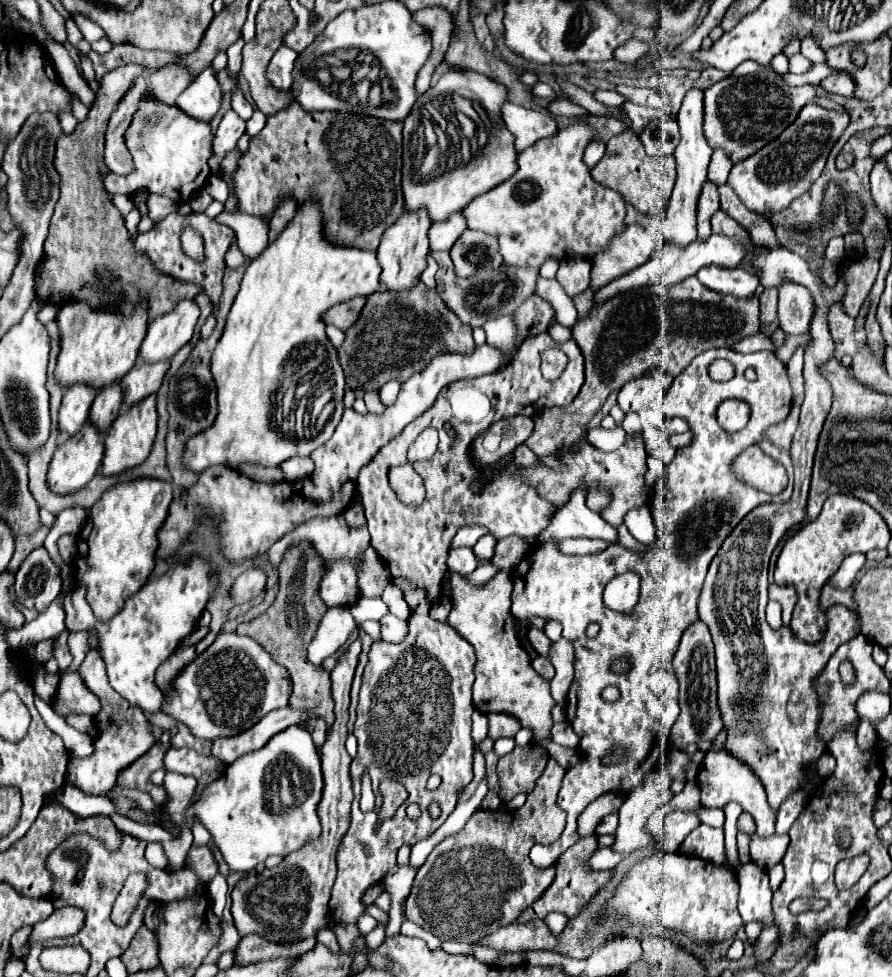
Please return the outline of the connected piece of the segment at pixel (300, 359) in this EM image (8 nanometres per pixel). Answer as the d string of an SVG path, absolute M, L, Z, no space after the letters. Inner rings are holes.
M314 200L304 202L296 216L290 220L290 224L286 226L286 230L272 242L268 244L268 248L250 262L250 266L244 272L242 284L240 284L240 292L234 298L234 304L230 308L230 314L226 318L226 328L222 338L218 340L218 346L212 352L212 362L210 362L210 370L212 370L212 378L216 382L218 388L218 416L214 420L214 424L210 428L206 428L204 432L198 432L196 436L192 436L186 444L184 444L184 454L182 454L182 464L184 468L192 470L192 472L202 472L208 466L214 464L224 464L230 468L240 468L242 464L260 464L260 466L278 466L280 462L294 458L294 456L310 456L312 450L316 450L318 446L322 446L332 434L334 428L338 426L342 412L344 412L344 390L346 390L346 380L344 380L344 370L340 366L340 358L338 358L338 350L332 346L332 342L326 336L326 324L322 320L324 312L330 310L336 304L348 302L354 296L370 296L376 290L380 290L378 286L378 276L380 276L380 264L376 260L376 252L368 252L368 250L360 250L360 248L340 248L340 246L332 246L324 240L322 236L322 216L320 216L320 208Z

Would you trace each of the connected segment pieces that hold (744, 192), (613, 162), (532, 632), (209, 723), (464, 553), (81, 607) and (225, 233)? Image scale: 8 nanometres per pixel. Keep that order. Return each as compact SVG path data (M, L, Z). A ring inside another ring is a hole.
M808 104L776 140L768 142L754 156L734 164L728 176L728 184L734 188L748 210L758 214L776 214L788 208L794 198L810 190L812 182L822 174L832 146L848 124L850 114L826 110L818 104Z
M626 126L626 130L618 136L614 136L608 144L606 144L606 156L592 168L592 176L596 182L618 190L624 194L624 198L638 210L642 212L646 218L650 220L660 220L660 216L666 212L666 204L668 204L668 196L674 188L674 180L676 180L676 158L668 156L668 158L652 158L644 152L644 146L640 142L640 138L634 134L634 130L630 126Z
M530 628L528 630L528 640L530 644L536 648L538 654L550 654L550 648L552 648L552 640L538 628Z
M220 632L212 646L208 646L192 664L188 664L172 686L174 690L170 690L166 698L182 698L182 722L192 730L192 734L206 740L214 740L218 736L234 736L252 728L252 724L256 724L268 712L288 706L292 692L288 672L284 672L284 668L276 664L256 640L238 636L236 632Z
M456 548L450 552L448 556L448 566L450 572L458 572L458 574L470 574L474 572L480 564L490 564L488 560L480 560L472 548Z
M202 558L188 560L186 564L170 568L162 578L150 580L126 600L122 612L110 622L98 622L86 604L84 588L76 588L64 598L66 628L70 632L94 628L100 638L100 654L106 662L112 688L142 710L162 710L164 696L154 684L154 674L158 666L166 662L168 656L178 648L182 638L196 628L214 586L216 578L210 574L210 566Z
M174 212L174 214L168 214L162 222L158 222L154 230L140 234L136 238L136 244L134 244L136 250L144 252L162 274L168 274L168 276L172 276L172 278L176 278L180 282L192 282L192 284L198 284L200 288L204 288L204 294L210 298L214 310L212 310L212 314L208 316L206 324L200 330L200 340L208 338L212 334L214 326L216 326L216 306L218 306L220 296L222 296L222 280L224 280L224 270L226 270L226 252L228 252L232 242L236 242L236 232L230 226L222 226L222 224L214 222L212 218L208 218L206 214L180 216L180 214ZM186 226L196 230L204 238L204 260L202 262L192 260L182 250L180 234L182 234L182 230Z

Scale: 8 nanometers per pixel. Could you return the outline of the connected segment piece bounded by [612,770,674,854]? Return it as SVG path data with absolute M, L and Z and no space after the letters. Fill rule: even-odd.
M654 770L654 772L650 772L650 774L646 776L646 780L644 780L644 784L642 784L640 788L636 788L634 792L628 794L626 802L624 802L624 804L620 806L620 810L618 810L620 826L618 826L618 830L616 830L616 840L614 840L614 844L612 844L612 850L614 850L614 852L632 854L634 850L644 848L644 846L648 846L648 844L652 842L652 836L650 836L644 828L646 828L646 822L648 822L650 814L654 814L658 808L666 806L666 804L674 798L672 790L670 790L670 784L672 784L672 780L670 780L670 776L668 776L666 772Z

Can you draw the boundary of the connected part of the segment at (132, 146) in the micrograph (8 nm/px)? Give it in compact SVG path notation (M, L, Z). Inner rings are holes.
M140 100L140 110L134 114L130 128L126 130L126 144L134 158L134 170L128 176L110 172L104 180L110 194L132 196L138 190L168 196L176 204L188 202L188 198L206 184L210 172L208 156L212 152L212 130L208 122L184 116L176 106L156 104L156 100Z

